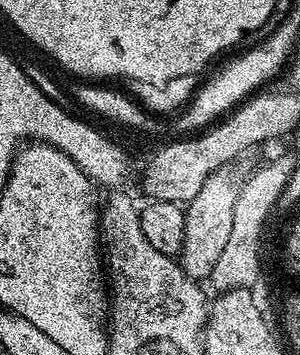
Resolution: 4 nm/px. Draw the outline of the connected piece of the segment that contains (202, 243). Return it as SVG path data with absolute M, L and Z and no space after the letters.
M231 163L214 171L206 179L198 195L194 195L184 209L184 245L178 254L178 264L186 277L208 279L218 257L225 250L225 244L230 240L230 231L234 222L234 205L244 189L246 178L246 170L244 171L240 165L242 164Z

